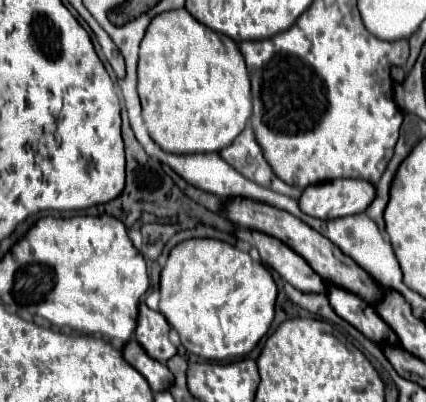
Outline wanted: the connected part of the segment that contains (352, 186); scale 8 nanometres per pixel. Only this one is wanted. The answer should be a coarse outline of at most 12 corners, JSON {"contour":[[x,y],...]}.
{"contour":[[366,180],[308,186],[300,208],[320,220],[364,212],[376,198]]}

